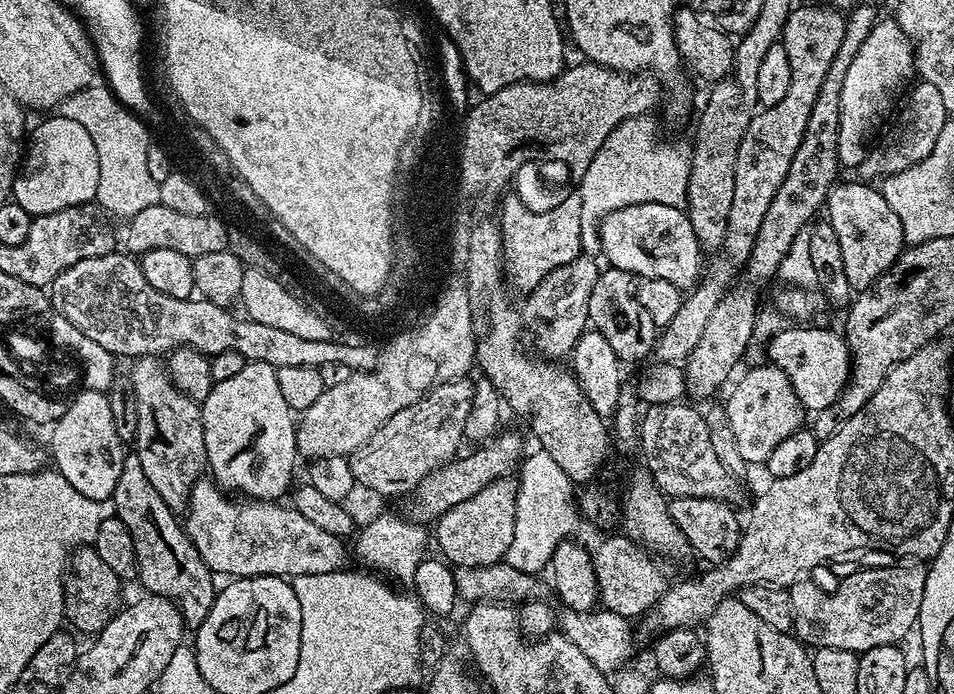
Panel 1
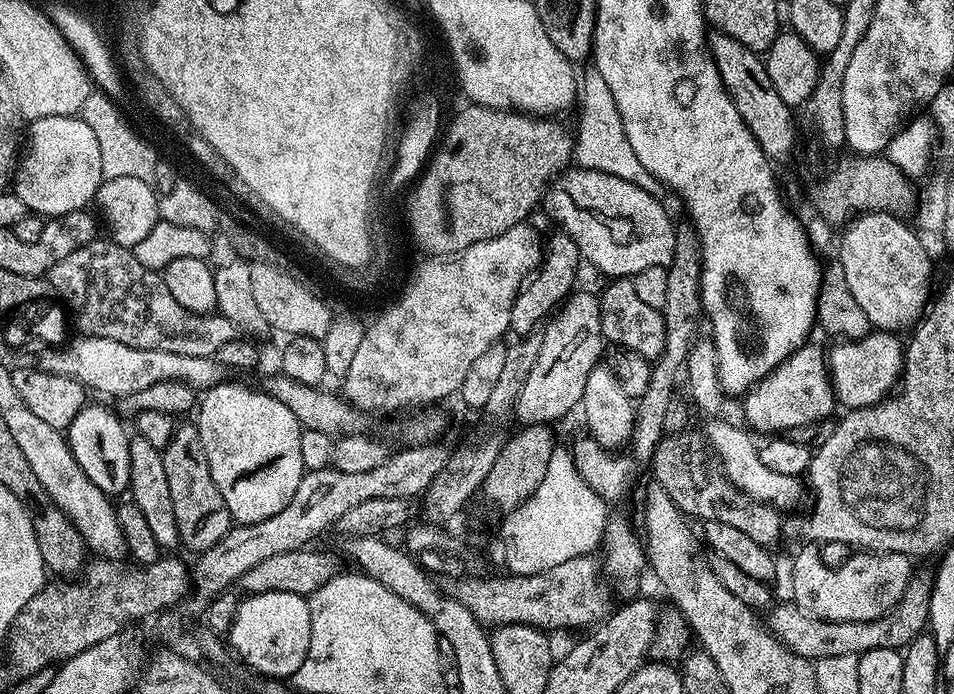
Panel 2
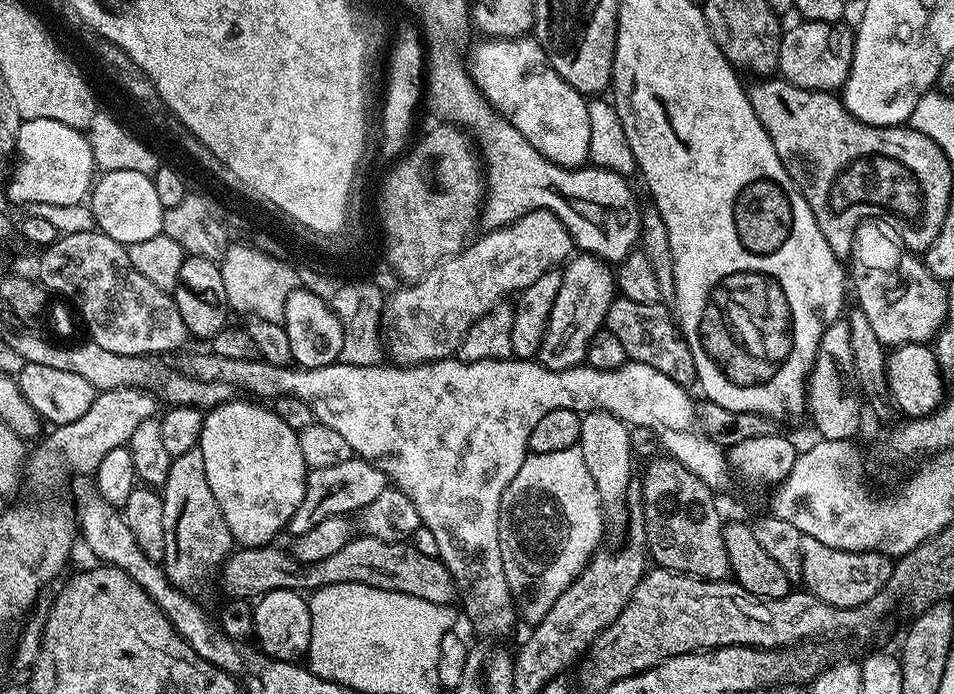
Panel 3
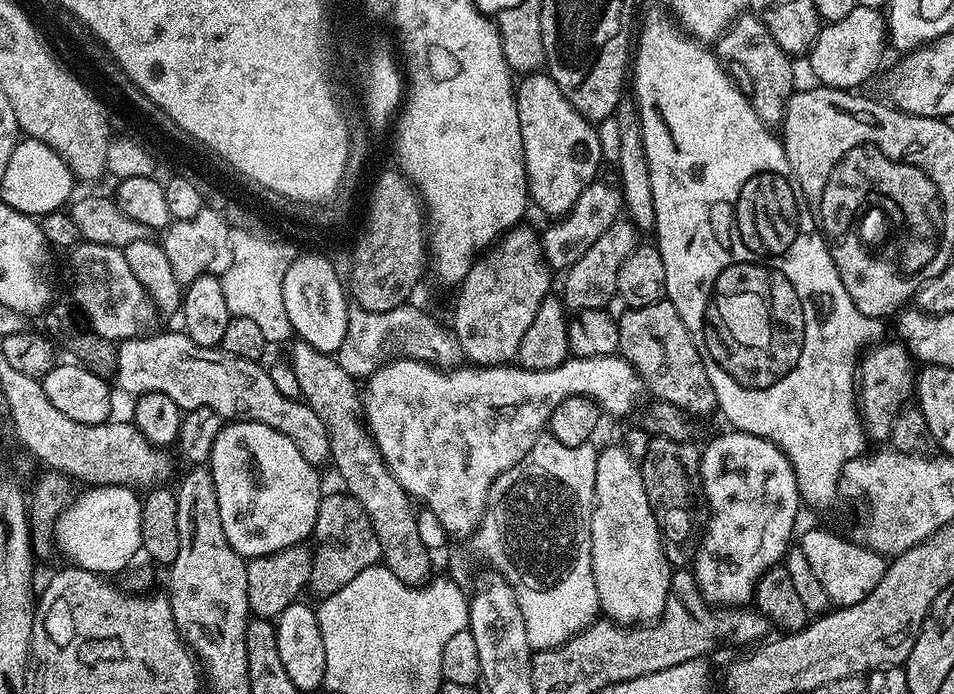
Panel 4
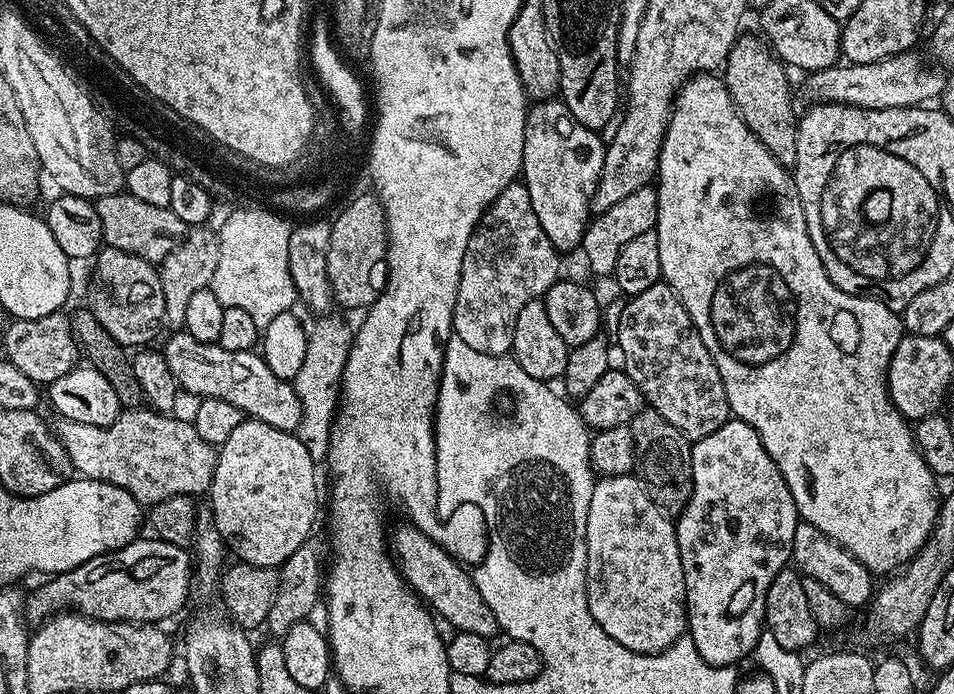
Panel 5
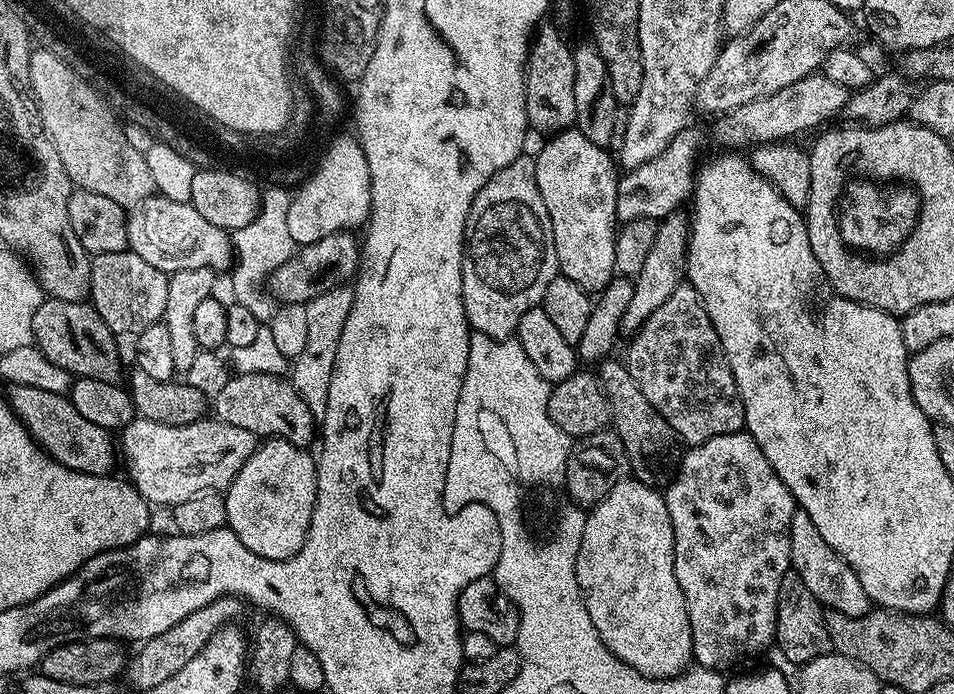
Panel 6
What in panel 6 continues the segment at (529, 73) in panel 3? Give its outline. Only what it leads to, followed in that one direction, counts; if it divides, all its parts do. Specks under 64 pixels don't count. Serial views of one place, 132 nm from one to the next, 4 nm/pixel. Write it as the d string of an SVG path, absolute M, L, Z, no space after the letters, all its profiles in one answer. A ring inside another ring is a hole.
M575 126L566 128L563 132L549 135L545 140L548 141L541 146L540 153L535 153L534 159L536 161L536 177L538 178L538 194L542 194L542 202L546 202L546 214L550 214L550 226L554 234L554 250L556 251L556 266L559 275L578 282L578 286L582 286L590 294L599 293L600 289L613 280L616 272L616 263L614 262L614 246L616 245L616 234L618 231L616 199L618 198L618 182L620 181L617 161L608 148L594 146L594 142L590 142L590 138L586 138L586 134L582 134Z

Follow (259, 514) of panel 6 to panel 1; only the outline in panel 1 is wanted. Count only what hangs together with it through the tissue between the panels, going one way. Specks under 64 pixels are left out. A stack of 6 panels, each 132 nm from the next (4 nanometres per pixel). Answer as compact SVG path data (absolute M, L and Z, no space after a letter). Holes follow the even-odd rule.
M245 362L239 374L226 378L226 382L213 383L210 394L200 404L211 479L229 493L273 502L293 487L292 471L298 461L298 420L282 398L276 369L266 362Z

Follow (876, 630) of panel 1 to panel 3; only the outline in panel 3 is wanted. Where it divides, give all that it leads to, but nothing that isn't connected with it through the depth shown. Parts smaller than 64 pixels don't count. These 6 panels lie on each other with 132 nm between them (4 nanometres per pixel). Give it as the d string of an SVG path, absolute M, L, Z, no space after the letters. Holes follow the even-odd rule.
M802 536L803 587L822 598L822 602L830 602L830 606L857 608L874 598L874 594L878 594L886 586L892 566L893 561L881 552L834 550L830 546L822 546L818 538Z

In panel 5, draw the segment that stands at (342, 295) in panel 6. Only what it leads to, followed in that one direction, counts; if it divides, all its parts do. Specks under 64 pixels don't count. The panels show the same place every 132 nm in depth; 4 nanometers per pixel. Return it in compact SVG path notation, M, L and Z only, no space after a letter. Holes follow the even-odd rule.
M324 314L316 325L308 332L306 358L302 368L294 379L294 387L298 394L298 402L302 402L302 422L296 428L295 435L300 437L302 446L306 446L306 454L317 462L328 459L328 447L332 437L332 422L336 418L338 407L338 389L344 379L346 358L352 349L354 335L353 325L348 325L340 316Z

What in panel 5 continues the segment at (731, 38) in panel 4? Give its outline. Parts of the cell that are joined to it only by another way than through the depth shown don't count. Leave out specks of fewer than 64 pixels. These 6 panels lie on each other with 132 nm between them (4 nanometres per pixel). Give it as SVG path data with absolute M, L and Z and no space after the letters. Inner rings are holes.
M741 35L736 39L722 69L722 79L742 122L750 126L762 146L770 150L781 166L792 170L798 158L798 112L792 109L792 96L788 93L789 69L771 47L757 36Z

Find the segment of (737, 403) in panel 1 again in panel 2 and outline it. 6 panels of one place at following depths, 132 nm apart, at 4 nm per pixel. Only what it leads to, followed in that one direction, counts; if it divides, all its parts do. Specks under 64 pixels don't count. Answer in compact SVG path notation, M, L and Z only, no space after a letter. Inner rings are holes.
M806 342L797 352L791 352L774 371L756 381L756 385L742 397L747 427L753 433L782 434L794 426L806 426L810 422L827 420L837 407L828 378L828 362L825 349L813 342Z

